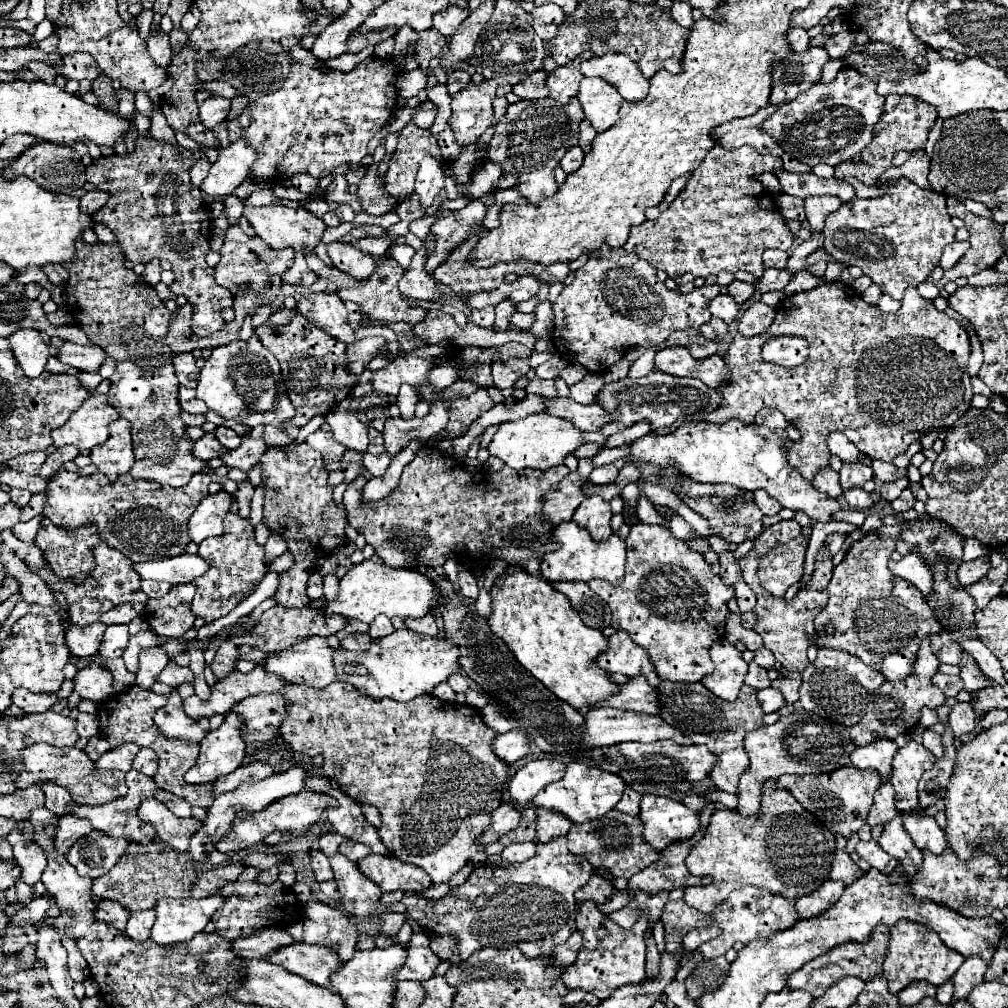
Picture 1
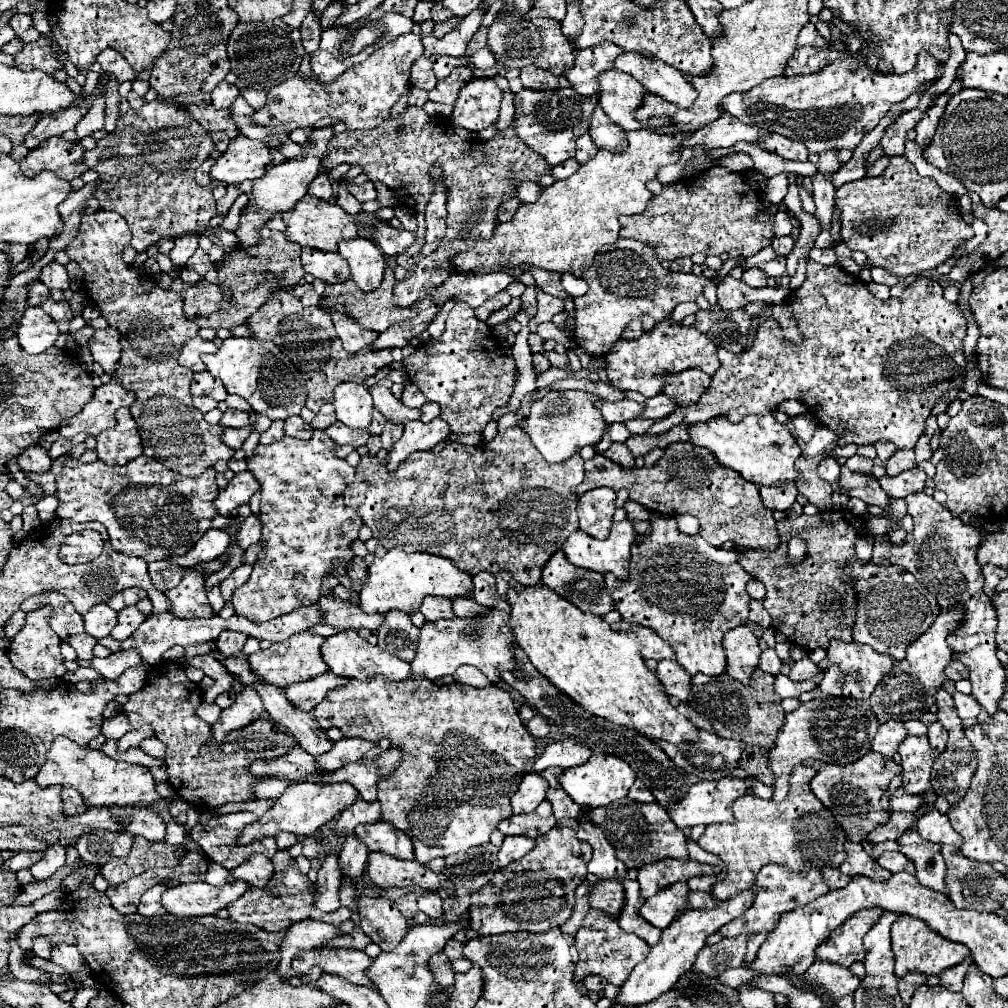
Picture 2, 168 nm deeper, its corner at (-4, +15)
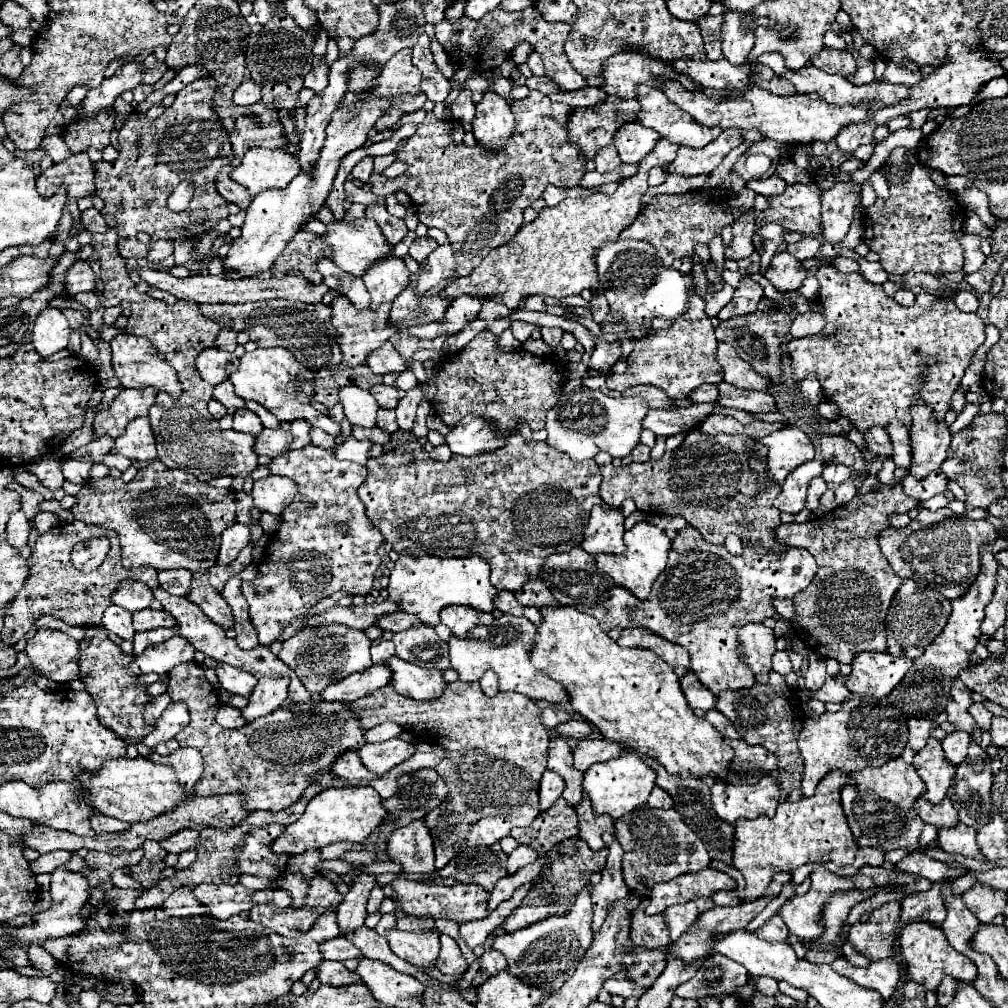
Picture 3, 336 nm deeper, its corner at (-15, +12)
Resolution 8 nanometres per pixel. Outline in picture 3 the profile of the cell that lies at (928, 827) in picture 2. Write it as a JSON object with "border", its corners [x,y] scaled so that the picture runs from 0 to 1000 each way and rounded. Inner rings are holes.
{"border":[[[950,816],[948,820],[931,824],[931,838],[944,848],[954,848],[962,852],[976,852],[970,836],[968,836],[968,822]]]}

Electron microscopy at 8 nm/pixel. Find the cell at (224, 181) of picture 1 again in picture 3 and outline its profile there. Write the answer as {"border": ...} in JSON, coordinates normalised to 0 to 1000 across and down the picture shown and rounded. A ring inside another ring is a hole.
{"border":[[[248,148],[236,166],[230,168],[230,178],[246,188],[252,195],[264,188],[282,188],[298,172],[296,158],[280,148]]]}

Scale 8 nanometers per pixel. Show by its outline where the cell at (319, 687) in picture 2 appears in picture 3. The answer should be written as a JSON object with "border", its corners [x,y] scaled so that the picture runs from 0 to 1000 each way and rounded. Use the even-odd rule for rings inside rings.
{"border":[[[383,658],[371,660],[361,668],[345,670],[345,674],[339,674],[337,678],[331,678],[329,682],[321,684],[319,693],[321,695],[353,695],[385,680],[387,676],[389,676],[389,664]]]}

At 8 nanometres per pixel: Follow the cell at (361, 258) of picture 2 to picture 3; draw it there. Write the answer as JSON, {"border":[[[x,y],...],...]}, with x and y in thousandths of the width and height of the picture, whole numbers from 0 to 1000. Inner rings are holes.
{"border":[[[385,255],[367,265],[367,269],[359,275],[367,293],[367,307],[375,307],[381,299],[391,299],[407,281],[407,269],[395,255]]]}

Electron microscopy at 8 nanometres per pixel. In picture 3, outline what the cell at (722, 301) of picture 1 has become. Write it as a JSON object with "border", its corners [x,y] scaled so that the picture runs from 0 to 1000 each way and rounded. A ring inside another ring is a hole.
{"border":[[[736,275],[734,285],[728,289],[726,299],[714,307],[712,316],[714,316],[714,318],[720,318],[720,316],[724,316],[724,314],[742,313],[742,311],[750,309],[756,293],[758,293],[758,289],[756,289],[756,285],[754,285],[748,277]]]}

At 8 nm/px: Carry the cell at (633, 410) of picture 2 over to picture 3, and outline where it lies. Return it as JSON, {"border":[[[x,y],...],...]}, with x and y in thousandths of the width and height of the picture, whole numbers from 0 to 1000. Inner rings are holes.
{"border":[[[694,400],[681,406],[667,406],[667,408],[655,408],[647,406],[643,408],[643,416],[639,416],[639,426],[649,428],[651,432],[673,432],[683,430],[690,426],[700,414],[704,414],[708,408],[706,400]]]}

